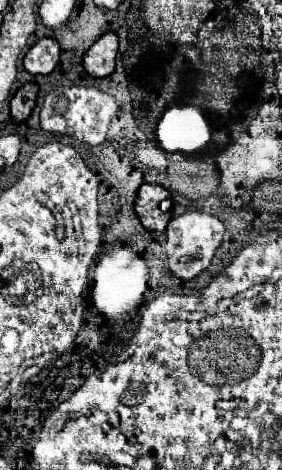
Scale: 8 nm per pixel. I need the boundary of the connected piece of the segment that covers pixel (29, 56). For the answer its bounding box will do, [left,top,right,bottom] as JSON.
[24,37,60,75]

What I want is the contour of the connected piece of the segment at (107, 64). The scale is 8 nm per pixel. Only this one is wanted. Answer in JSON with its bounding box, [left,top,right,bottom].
[84,33,118,77]

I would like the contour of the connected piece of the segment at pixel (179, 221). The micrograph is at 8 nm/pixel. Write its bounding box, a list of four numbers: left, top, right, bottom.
[166,211,224,281]

